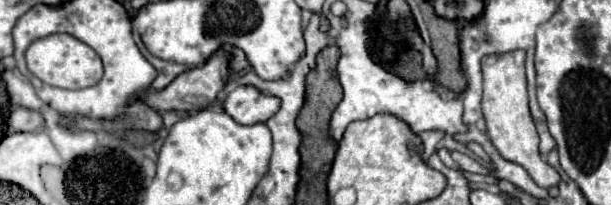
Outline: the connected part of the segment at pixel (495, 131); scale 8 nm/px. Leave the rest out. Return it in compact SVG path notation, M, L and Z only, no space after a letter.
M511 51L503 55L489 55L481 59L483 69L483 115L487 123L487 137L507 161L519 163L539 187L559 185L559 173L541 159L539 135L529 113L527 83L525 83L525 51Z

